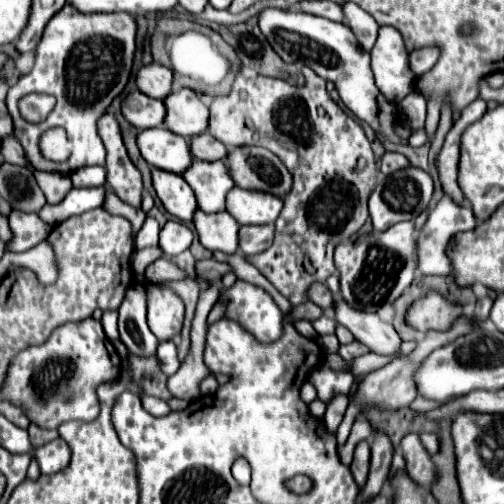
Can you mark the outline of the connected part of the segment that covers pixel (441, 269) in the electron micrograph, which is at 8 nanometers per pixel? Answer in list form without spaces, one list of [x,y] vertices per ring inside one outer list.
[[[442,196],[440,202],[430,210],[424,228],[420,230],[420,234],[416,238],[416,266],[418,266],[418,272],[424,274],[424,276],[436,276],[436,274],[444,276],[444,274],[450,274],[452,272],[452,264],[450,264],[450,260],[446,256],[448,242],[450,242],[450,238],[456,232],[472,230],[474,226],[476,226],[476,220],[474,220],[470,204],[458,206],[448,196]]]

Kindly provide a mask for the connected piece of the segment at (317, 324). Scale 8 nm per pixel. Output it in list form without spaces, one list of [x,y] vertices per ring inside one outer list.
[[[322,316],[322,318],[314,320],[314,328],[316,328],[318,334],[334,334],[336,322],[330,316]]]

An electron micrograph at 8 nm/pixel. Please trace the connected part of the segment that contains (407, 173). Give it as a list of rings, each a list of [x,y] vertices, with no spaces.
[[[416,166],[402,168],[402,170],[394,172],[394,174],[382,178],[378,182],[378,186],[372,190],[370,200],[368,200],[374,230],[376,232],[384,232],[392,224],[398,224],[402,220],[414,220],[416,216],[420,216],[428,208],[428,202],[432,198],[432,192],[434,192],[432,176],[426,170],[416,168]]]

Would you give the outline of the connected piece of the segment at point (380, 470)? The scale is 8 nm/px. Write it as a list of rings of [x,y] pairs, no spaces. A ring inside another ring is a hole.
[[[374,430],[370,448],[372,448],[370,476],[368,476],[364,490],[360,492],[362,500],[370,500],[372,496],[376,496],[380,492],[380,488],[388,480],[388,472],[390,472],[390,464],[392,464],[392,452],[394,452],[394,446],[392,446],[388,434],[382,430]]]

